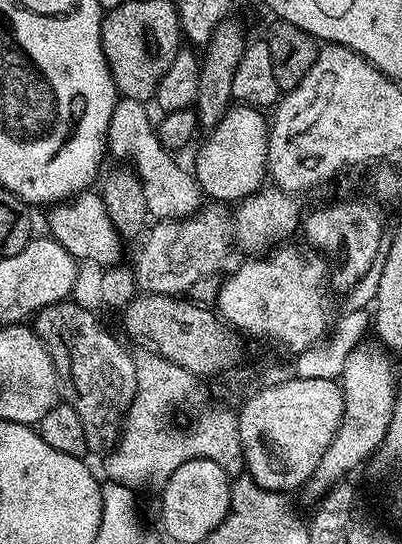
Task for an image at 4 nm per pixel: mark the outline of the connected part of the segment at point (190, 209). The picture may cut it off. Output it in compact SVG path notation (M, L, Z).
M120 98L109 121L109 129L105 136L106 150L110 154L112 151L119 161L131 159L130 166L134 174L139 176L143 186L145 205L156 220L186 219L188 215L194 215L201 206L201 188L188 168L186 171L181 164L171 160L172 152L163 147L158 139L153 119L151 121L147 116L147 109L135 99Z

